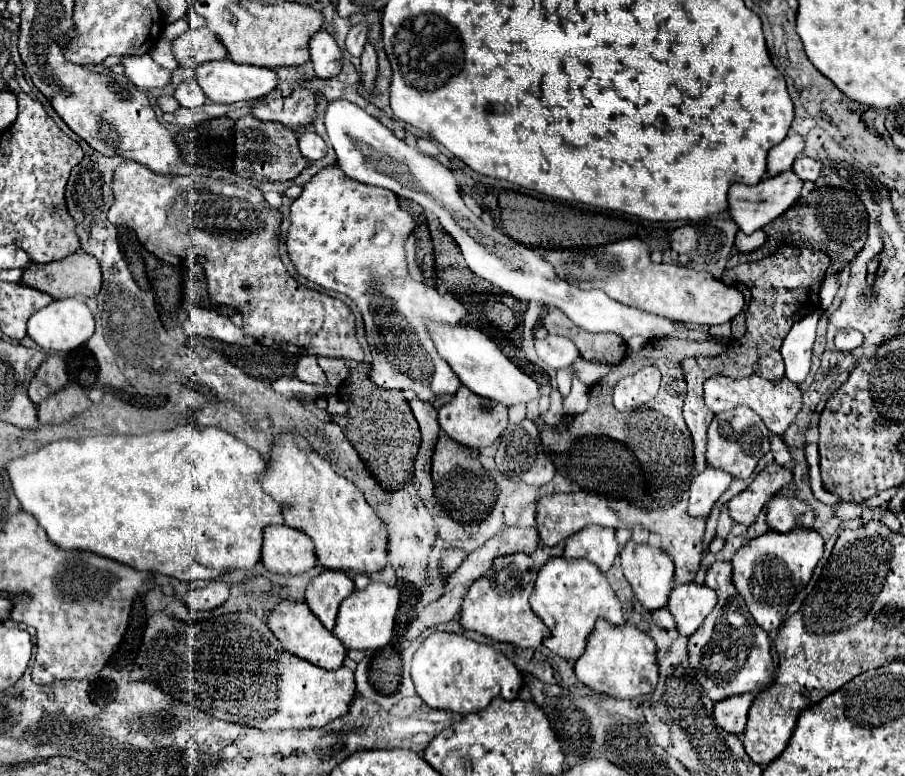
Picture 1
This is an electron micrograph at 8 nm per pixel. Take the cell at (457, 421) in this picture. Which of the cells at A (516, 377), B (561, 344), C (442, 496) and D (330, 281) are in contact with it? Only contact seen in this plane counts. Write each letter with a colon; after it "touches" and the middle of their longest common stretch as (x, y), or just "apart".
A: touches (484, 397)
B: apart
C: touches (458, 442)
D: touches (455, 392)

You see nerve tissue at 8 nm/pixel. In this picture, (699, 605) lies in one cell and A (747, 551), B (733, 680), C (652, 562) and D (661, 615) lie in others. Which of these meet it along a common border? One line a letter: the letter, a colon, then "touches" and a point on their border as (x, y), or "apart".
A: apart
B: touches (711, 609)
C: touches (668, 597)
D: touches (672, 617)

